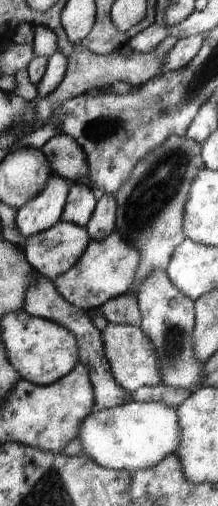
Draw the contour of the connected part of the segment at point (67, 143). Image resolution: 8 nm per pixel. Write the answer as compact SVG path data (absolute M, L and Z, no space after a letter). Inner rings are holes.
M55 133L41 149L49 160L53 175L67 182L76 182L77 178L90 172L84 149L72 136Z

